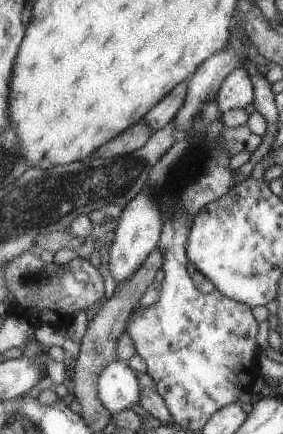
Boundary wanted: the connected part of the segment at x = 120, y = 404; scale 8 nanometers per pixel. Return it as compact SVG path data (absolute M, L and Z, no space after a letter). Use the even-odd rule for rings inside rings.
M119 359L106 366L98 385L100 399L113 415L140 402L143 389L128 361Z

